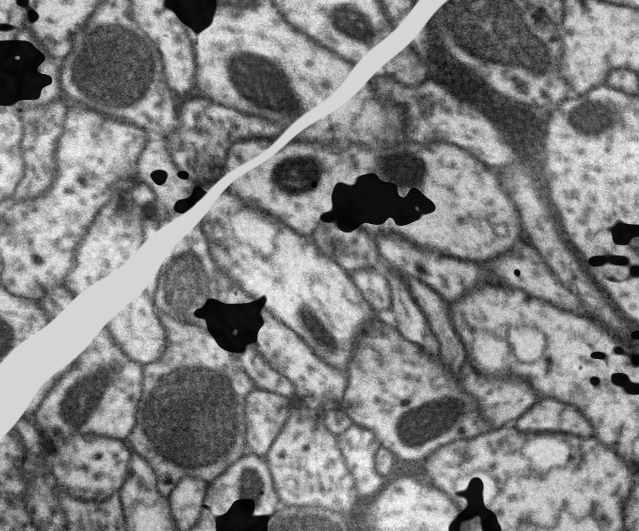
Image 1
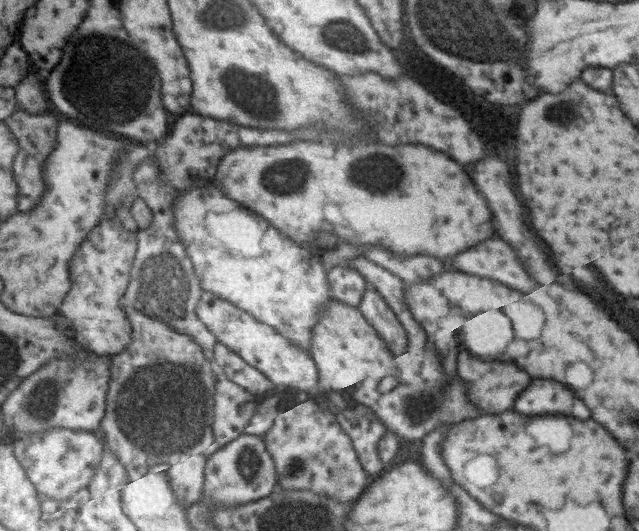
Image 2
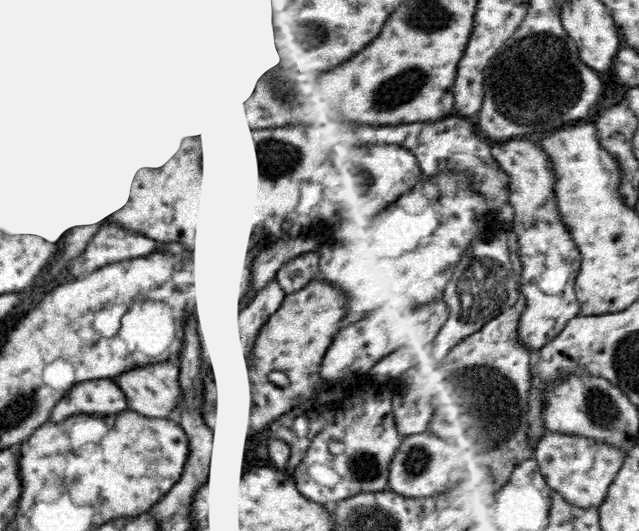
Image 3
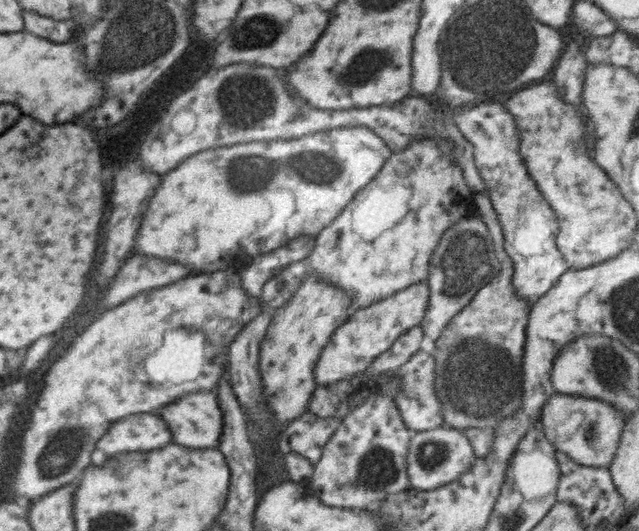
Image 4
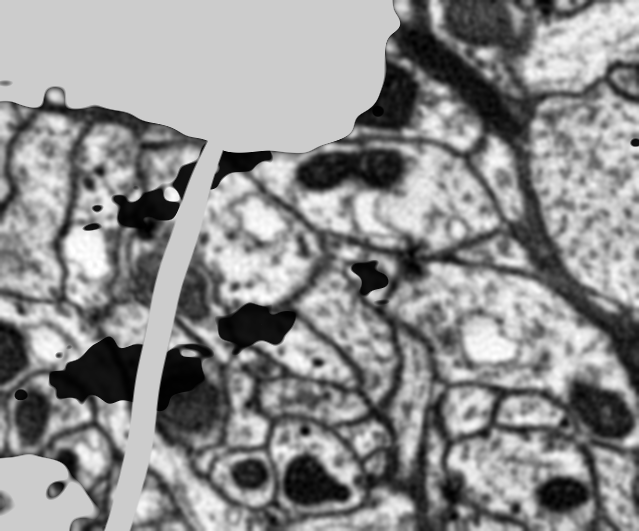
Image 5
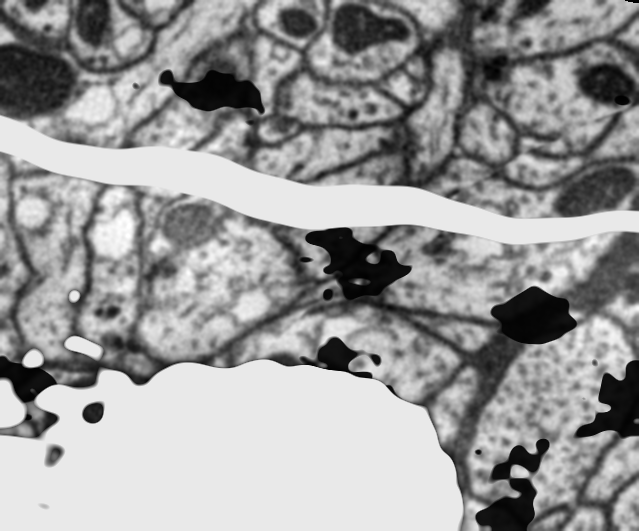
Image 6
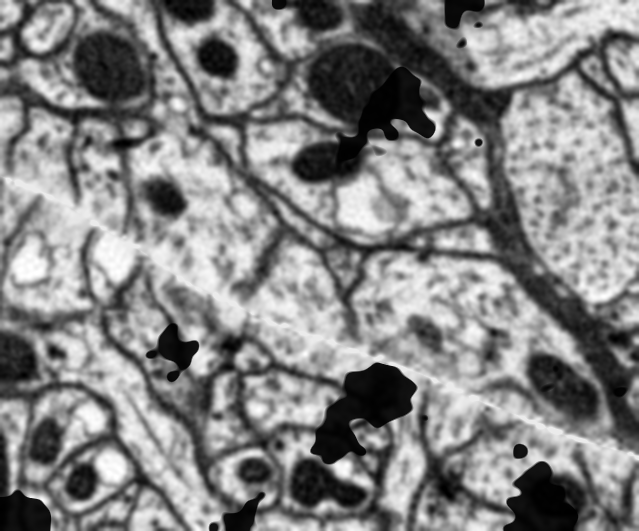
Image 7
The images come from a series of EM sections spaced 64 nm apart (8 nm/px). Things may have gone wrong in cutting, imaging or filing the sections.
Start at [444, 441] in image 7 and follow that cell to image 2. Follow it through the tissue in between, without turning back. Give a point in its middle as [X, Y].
[494, 387]

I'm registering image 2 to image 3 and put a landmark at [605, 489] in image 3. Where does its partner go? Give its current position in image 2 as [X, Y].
[38, 488]

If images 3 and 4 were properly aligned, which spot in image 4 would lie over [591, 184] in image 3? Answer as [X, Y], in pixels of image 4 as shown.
[546, 143]

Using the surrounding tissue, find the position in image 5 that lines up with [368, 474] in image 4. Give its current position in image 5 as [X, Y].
[311, 483]

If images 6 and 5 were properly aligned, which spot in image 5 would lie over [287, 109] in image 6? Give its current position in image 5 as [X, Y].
[260, 384]

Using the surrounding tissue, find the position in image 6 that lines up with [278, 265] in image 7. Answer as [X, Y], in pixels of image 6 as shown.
[295, 261]

